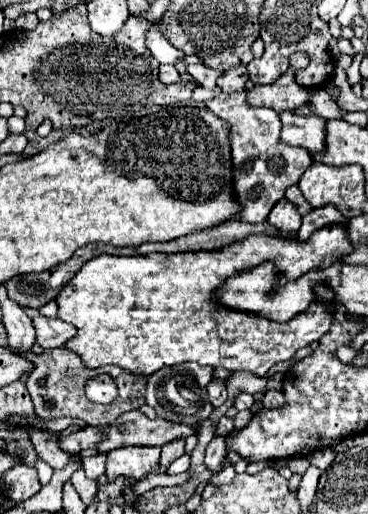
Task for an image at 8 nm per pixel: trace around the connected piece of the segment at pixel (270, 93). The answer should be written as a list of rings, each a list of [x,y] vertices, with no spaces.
[[[285,72],[275,84],[257,84],[251,90],[247,90],[247,104],[249,106],[265,106],[275,112],[283,110],[299,110],[309,106],[309,96],[313,94],[313,88],[301,86],[295,82],[293,72]]]

